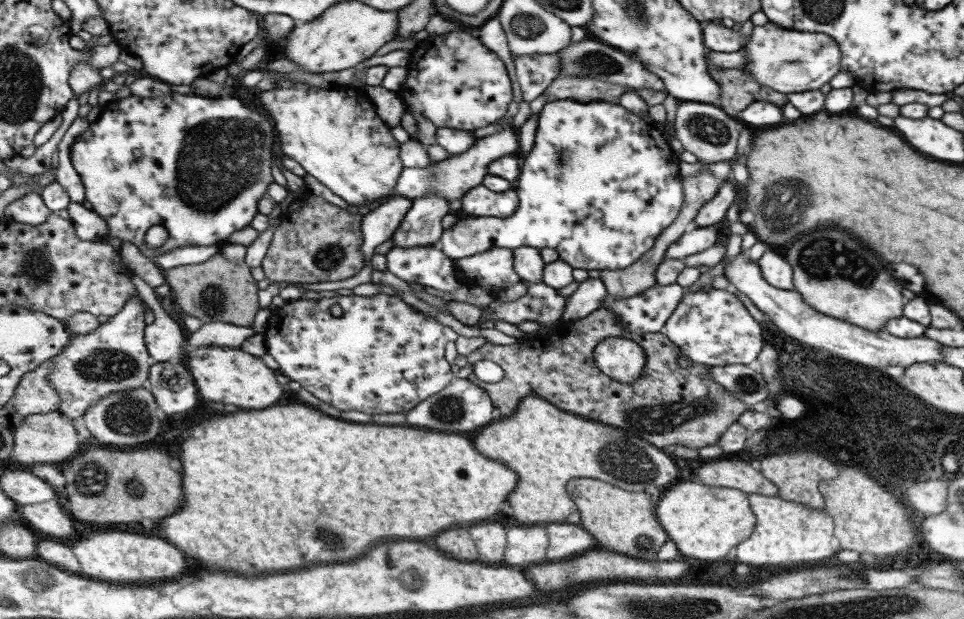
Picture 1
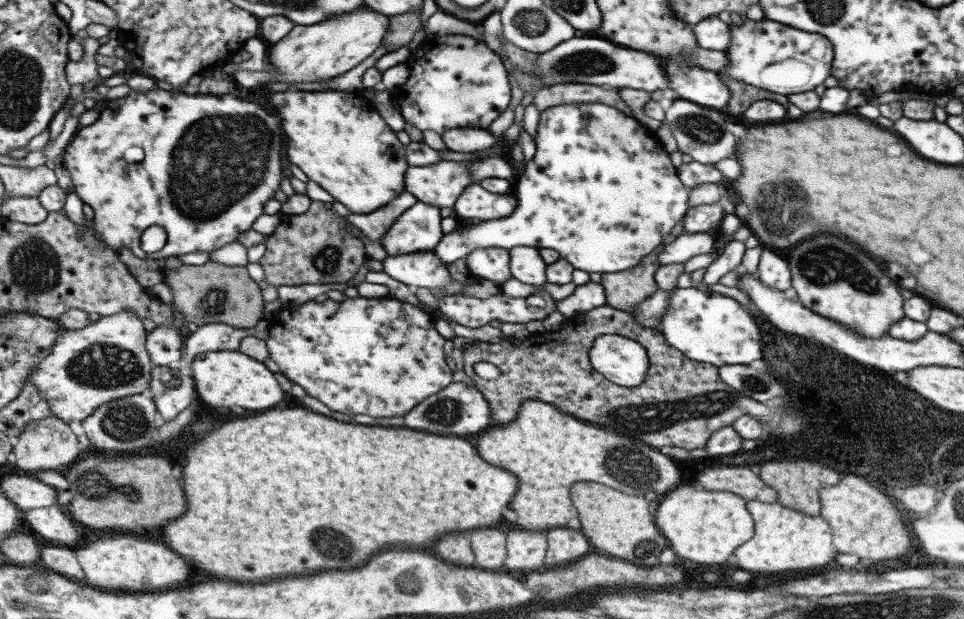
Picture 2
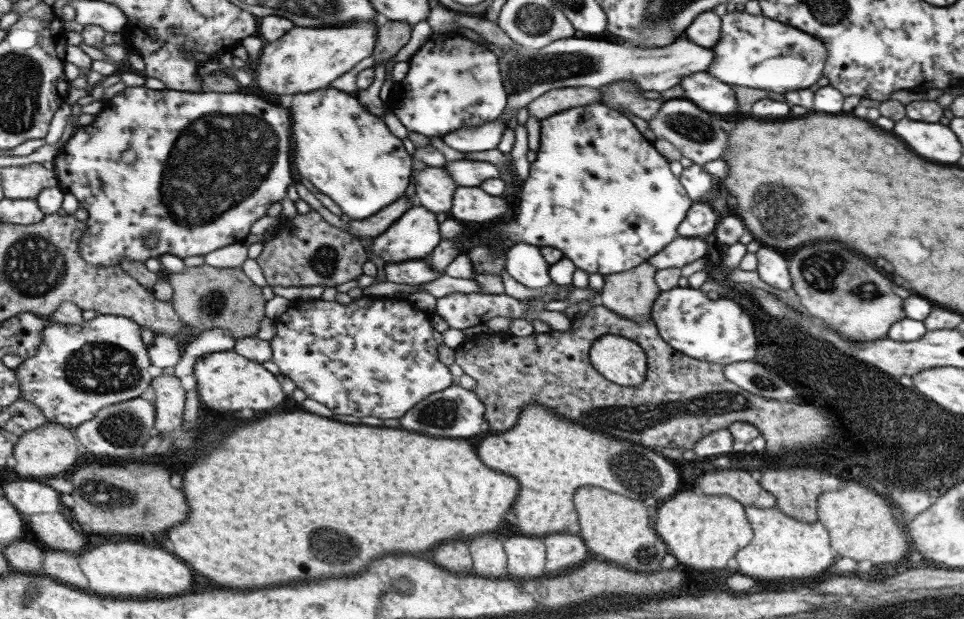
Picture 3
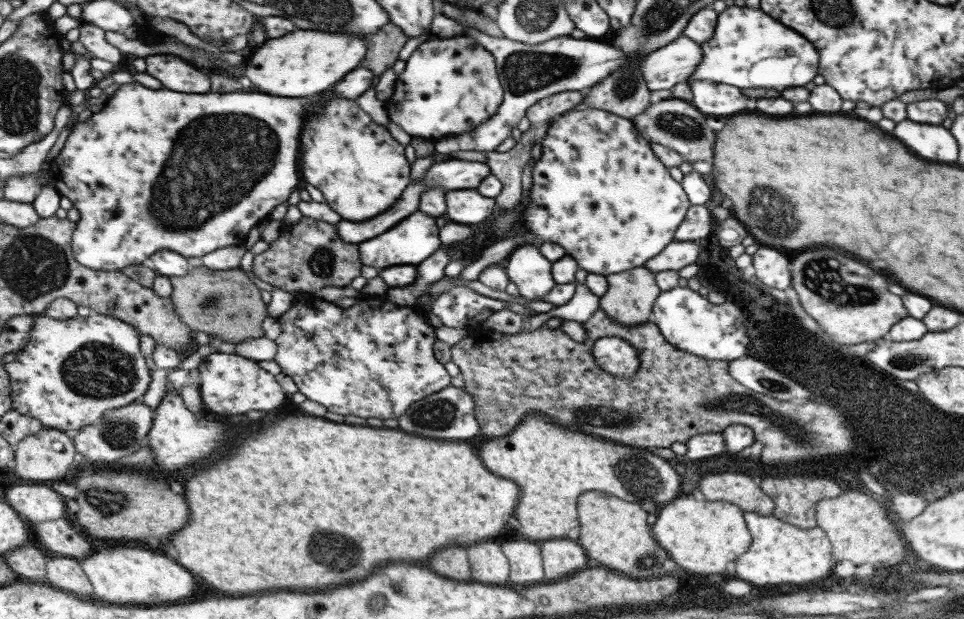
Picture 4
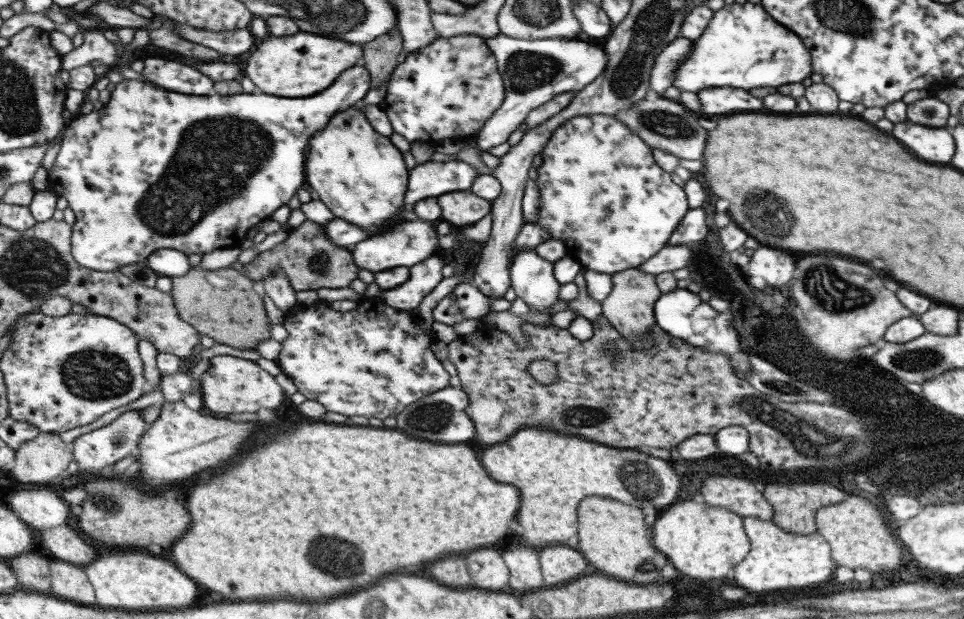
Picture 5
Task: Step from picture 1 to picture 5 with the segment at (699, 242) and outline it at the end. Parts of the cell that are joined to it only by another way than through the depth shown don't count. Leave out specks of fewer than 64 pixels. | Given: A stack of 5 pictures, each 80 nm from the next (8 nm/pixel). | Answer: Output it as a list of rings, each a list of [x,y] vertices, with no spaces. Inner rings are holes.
[[[665,245],[649,260],[639,264],[637,269],[645,274],[655,276],[660,272],[679,270],[688,264],[691,249],[689,245]]]

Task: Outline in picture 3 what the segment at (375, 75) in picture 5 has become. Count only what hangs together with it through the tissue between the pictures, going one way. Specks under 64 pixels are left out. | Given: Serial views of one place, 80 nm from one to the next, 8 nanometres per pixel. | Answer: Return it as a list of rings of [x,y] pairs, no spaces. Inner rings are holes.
[[[381,20],[378,23],[377,42],[370,56],[373,64],[393,57],[409,40],[412,26],[403,21]]]

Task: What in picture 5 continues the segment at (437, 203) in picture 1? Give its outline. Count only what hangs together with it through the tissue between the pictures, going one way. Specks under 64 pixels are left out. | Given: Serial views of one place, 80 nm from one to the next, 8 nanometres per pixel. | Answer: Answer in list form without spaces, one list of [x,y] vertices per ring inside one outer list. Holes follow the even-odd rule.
[[[409,217],[407,221],[391,227],[390,231],[371,235],[369,238],[358,242],[350,248],[350,253],[353,256],[354,263],[360,269],[365,269],[372,273],[398,266],[409,268],[425,260],[435,250],[439,250],[438,236],[435,231],[435,223]]]

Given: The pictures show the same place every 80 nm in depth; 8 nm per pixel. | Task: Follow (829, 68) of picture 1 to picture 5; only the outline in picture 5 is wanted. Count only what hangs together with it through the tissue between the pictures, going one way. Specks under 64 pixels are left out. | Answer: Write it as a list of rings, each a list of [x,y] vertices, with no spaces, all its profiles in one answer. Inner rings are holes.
[[[731,3],[713,11],[701,36],[692,40],[692,49],[678,66],[672,86],[696,92],[707,86],[731,86],[751,90],[757,86],[781,86],[801,82],[812,73],[810,51],[794,33],[775,22],[760,3]]]

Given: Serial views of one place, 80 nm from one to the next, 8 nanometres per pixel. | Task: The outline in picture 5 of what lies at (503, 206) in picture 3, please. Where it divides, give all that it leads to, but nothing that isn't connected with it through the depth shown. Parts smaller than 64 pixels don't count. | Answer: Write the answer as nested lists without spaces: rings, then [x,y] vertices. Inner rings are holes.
[[[453,191],[437,197],[441,207],[440,219],[446,220],[451,227],[463,227],[477,222],[482,216],[490,212],[490,201],[475,196],[469,191]]]

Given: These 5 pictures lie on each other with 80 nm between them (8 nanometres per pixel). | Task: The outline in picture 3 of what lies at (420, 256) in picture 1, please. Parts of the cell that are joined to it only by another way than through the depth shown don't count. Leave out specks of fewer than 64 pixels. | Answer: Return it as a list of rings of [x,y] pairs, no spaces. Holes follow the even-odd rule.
[[[429,258],[395,261],[384,264],[385,278],[395,284],[419,286],[435,280],[440,274],[432,269]]]

